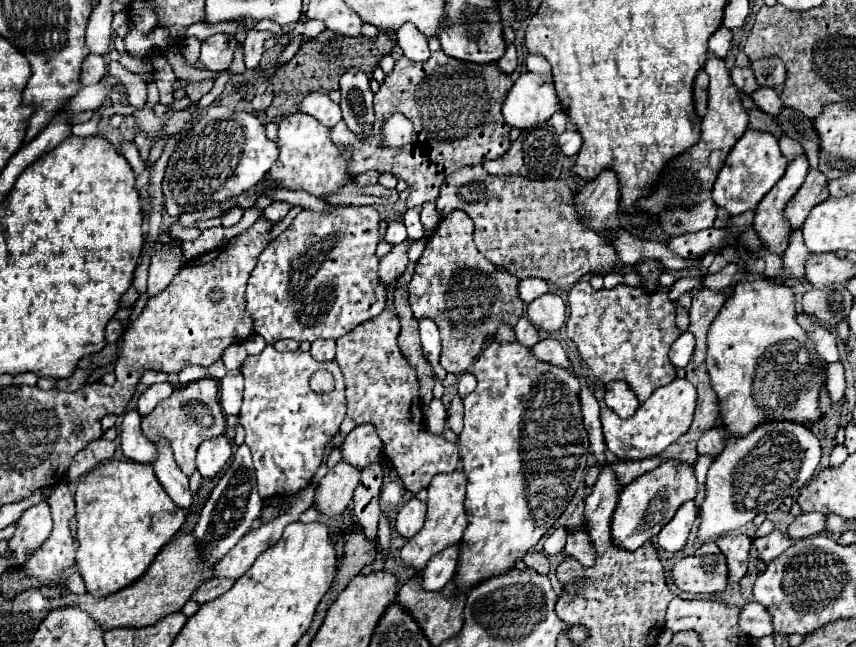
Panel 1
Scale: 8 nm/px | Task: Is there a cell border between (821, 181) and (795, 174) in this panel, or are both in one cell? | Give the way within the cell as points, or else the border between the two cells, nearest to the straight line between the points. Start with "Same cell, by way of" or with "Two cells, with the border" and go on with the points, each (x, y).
Two cells, with the border (794, 229), (786, 219), (785, 210), (790, 199), (798, 193), (800, 187), (804, 184), (809, 168)

